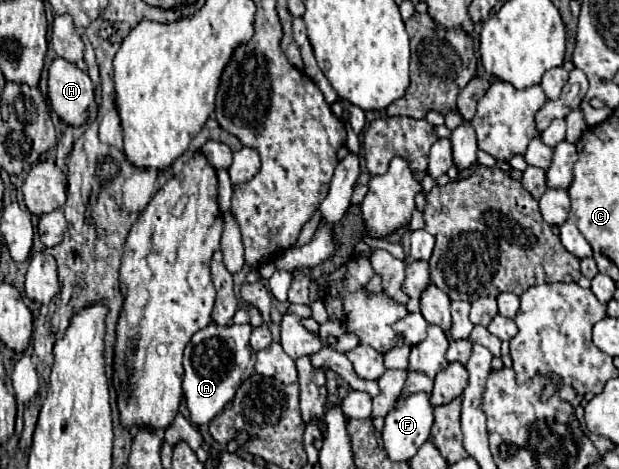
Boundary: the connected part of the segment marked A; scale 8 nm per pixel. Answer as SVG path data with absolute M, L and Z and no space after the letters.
M211 323L203 331L195 333L191 343L185 347L183 393L193 423L197 425L209 423L235 397L241 383L253 375L255 351L251 351L249 345L251 331L253 331L251 325L219 327Z

